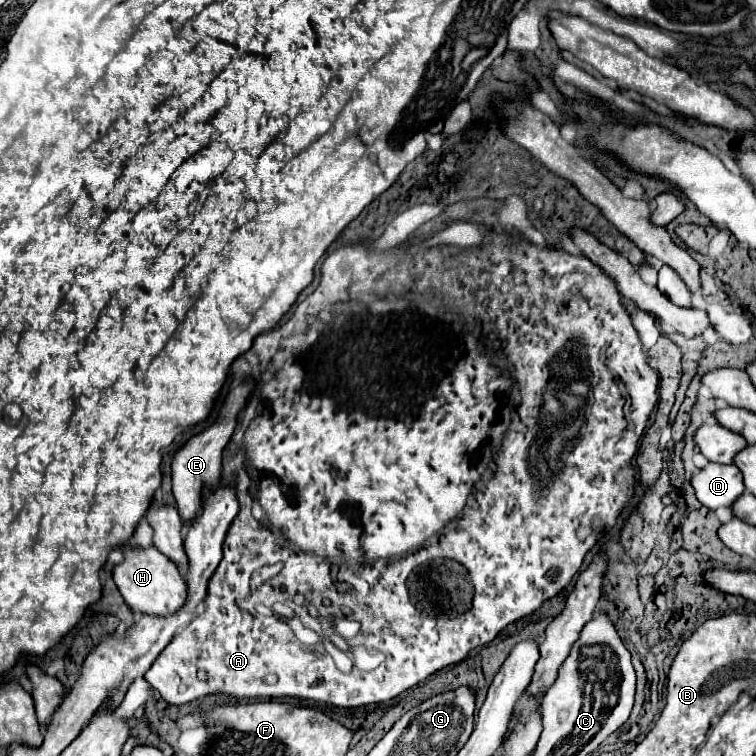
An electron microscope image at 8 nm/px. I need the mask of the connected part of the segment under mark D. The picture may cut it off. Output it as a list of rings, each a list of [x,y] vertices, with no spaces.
[[[710,463],[692,477],[692,487],[696,489],[698,501],[708,509],[730,507],[744,493],[742,471],[736,465]]]

